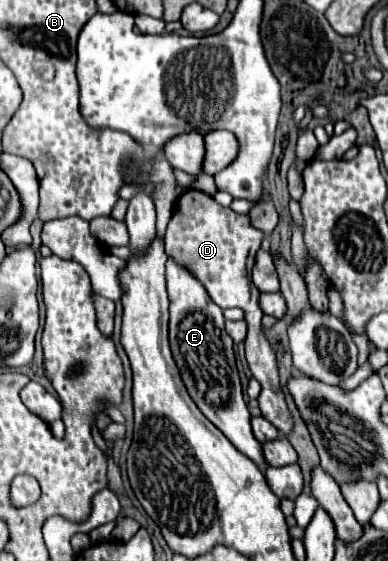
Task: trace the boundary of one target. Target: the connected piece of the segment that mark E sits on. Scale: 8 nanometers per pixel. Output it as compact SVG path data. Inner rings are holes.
M176 262L166 264L166 290L170 300L170 348L174 360L180 368L184 386L202 414L220 430L224 436L252 462L264 470L264 460L260 458L260 442L250 430L250 412L242 398L240 376L236 368L236 358L232 350L232 338L224 330L222 310L208 300L208 294L188 270L176 266Z

